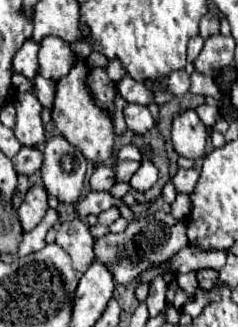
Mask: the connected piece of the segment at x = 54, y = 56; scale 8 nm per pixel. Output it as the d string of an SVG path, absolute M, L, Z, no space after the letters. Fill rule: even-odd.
M45 36L41 40L39 48L39 66L41 66L41 76L59 80L69 74L71 66L75 66L77 56L69 50L67 42L57 38L57 36Z

